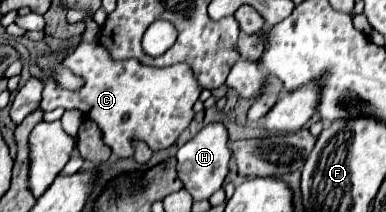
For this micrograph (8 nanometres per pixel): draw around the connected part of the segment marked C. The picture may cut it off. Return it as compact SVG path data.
M81 41L73 55L65 59L65 67L73 69L75 75L81 75L85 79L85 87L81 87L81 91L61 91L61 87L45 83L41 109L53 111L63 107L81 111L85 117L99 125L103 143L115 157L133 157L133 141L147 143L151 151L171 147L181 131L189 127L195 115L193 105L203 91L187 63L149 67L137 59L115 61L99 41Z

